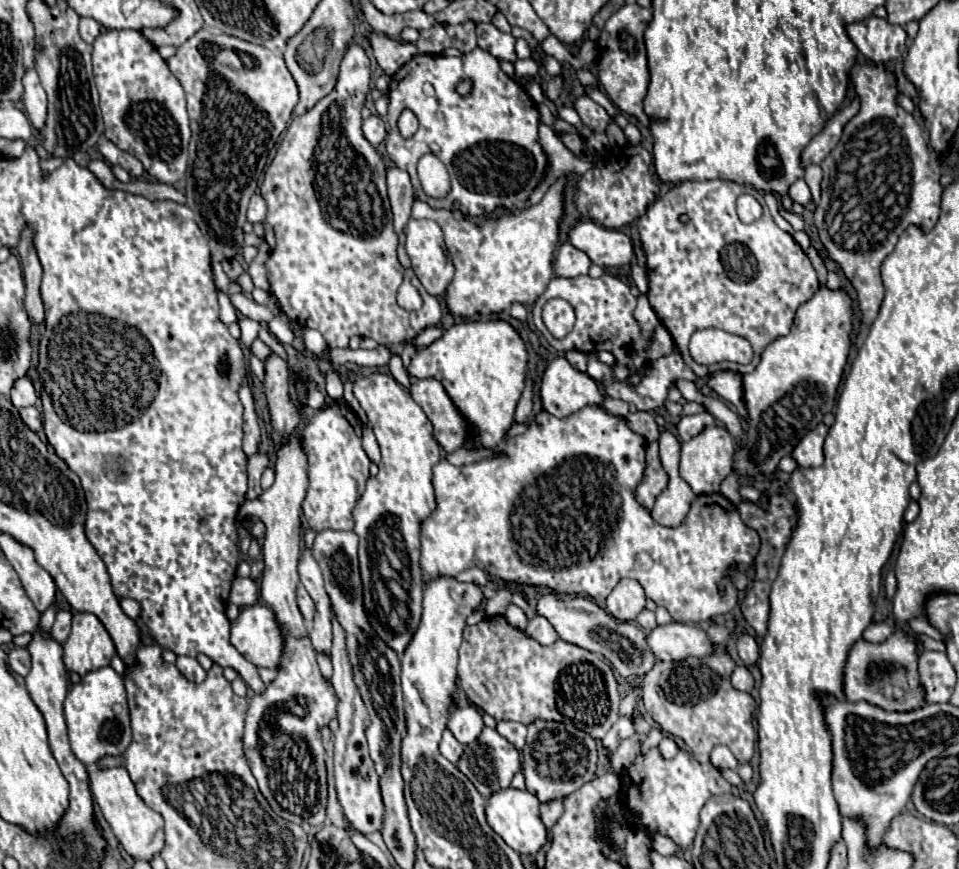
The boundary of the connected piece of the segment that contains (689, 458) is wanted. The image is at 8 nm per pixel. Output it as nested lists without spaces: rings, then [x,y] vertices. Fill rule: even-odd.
[[[710,426],[698,434],[698,438],[692,438],[690,442],[682,444],[682,454],[680,454],[680,476],[694,486],[694,494],[714,494],[720,492],[720,484],[726,476],[732,474],[732,462],[734,462],[734,438],[726,432],[726,428]]]

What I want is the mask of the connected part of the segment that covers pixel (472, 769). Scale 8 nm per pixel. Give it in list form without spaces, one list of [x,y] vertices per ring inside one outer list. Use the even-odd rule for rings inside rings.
[[[484,726],[482,734],[464,748],[462,758],[458,760],[458,770],[468,776],[468,780],[478,788],[480,794],[490,796],[494,790],[502,790],[506,786],[510,786],[512,776],[520,770],[520,754],[518,750],[506,740],[502,738],[494,728]]]

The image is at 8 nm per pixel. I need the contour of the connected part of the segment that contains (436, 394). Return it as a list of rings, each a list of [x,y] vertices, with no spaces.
[[[418,380],[410,386],[410,394],[430,418],[434,426],[434,438],[440,442],[444,452],[454,452],[466,446],[466,422],[462,422],[462,416],[458,410],[454,410],[454,404],[438,380]]]

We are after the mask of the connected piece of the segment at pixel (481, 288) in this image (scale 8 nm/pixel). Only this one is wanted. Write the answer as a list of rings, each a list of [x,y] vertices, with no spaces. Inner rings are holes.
[[[560,178],[550,190],[544,194],[542,202],[536,206],[530,206],[514,213],[502,214],[500,218],[464,218],[462,214],[454,214],[448,210],[436,210],[430,208],[426,202],[416,200],[412,206],[412,218],[430,218],[440,224],[444,232],[444,242],[448,248],[448,254],[454,262],[456,274],[446,290],[446,306],[452,316],[456,318],[472,318],[476,314],[502,314],[508,310],[514,302],[520,302],[524,306],[530,306],[544,294],[548,288],[548,282],[552,280],[552,260],[554,260],[554,246],[558,240],[558,220],[562,218],[562,188],[564,180]]]

